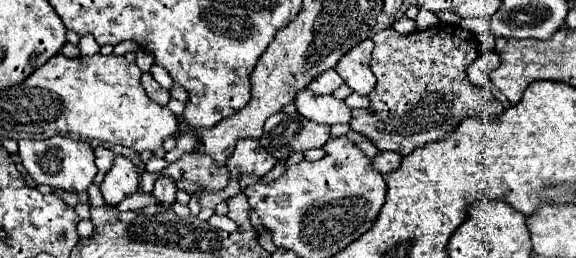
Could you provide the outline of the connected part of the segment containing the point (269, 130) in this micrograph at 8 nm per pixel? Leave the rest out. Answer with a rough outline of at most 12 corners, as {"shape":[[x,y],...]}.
{"shape":[[281,111],[259,141],[275,159],[329,139],[329,125]]}

